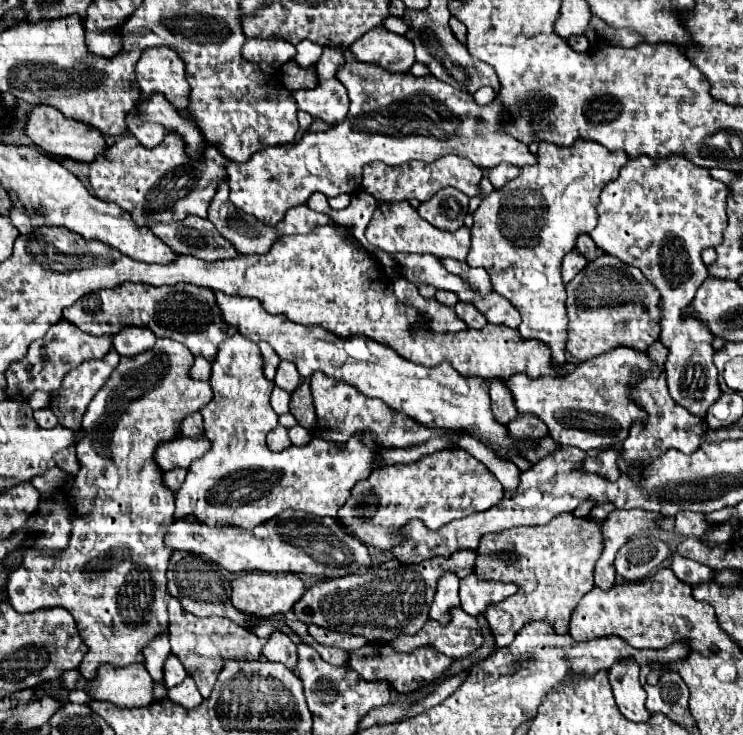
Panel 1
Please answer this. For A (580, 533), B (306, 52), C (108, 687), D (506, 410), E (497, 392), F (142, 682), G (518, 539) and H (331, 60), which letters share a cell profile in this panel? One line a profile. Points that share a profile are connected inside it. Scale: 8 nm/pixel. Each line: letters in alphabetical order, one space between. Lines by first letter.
A G
B
C F
D E
H

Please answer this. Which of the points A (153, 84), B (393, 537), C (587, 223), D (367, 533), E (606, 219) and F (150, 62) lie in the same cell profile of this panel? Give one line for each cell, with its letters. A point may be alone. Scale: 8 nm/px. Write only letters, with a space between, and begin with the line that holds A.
A F
B D
C
E

